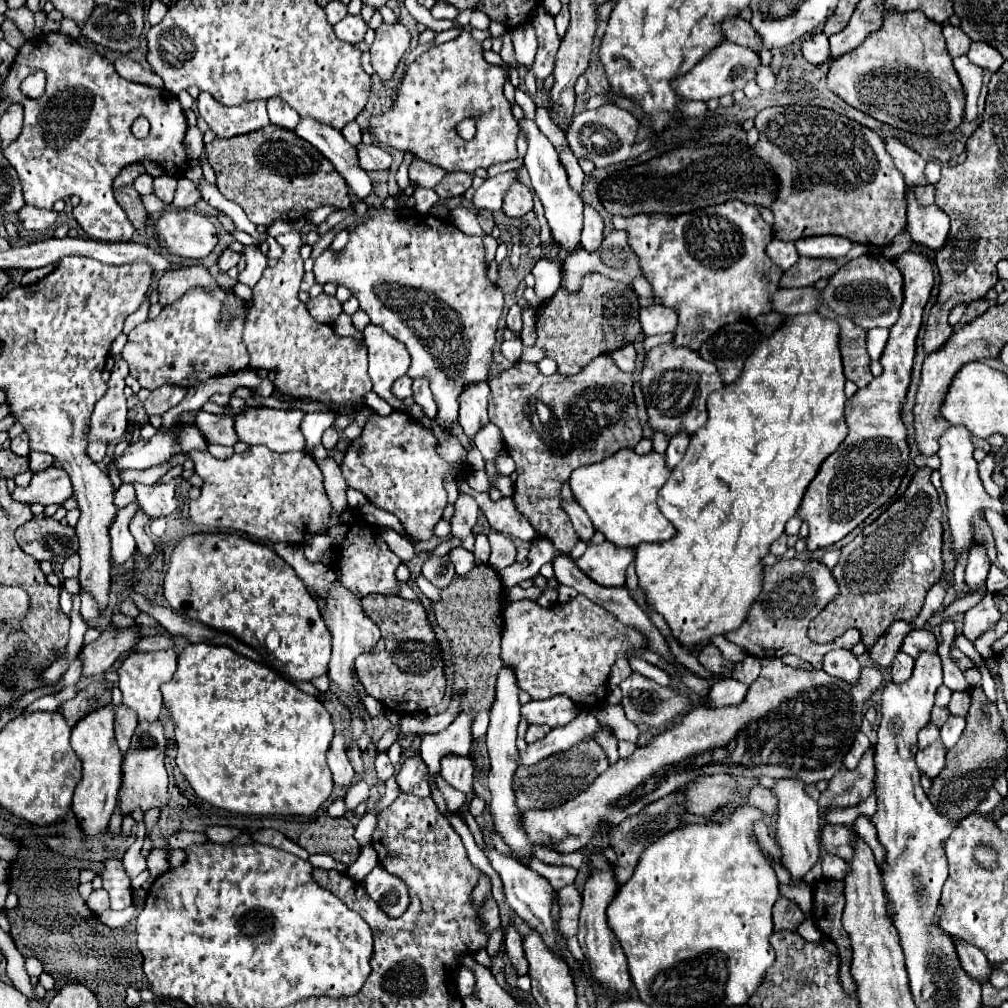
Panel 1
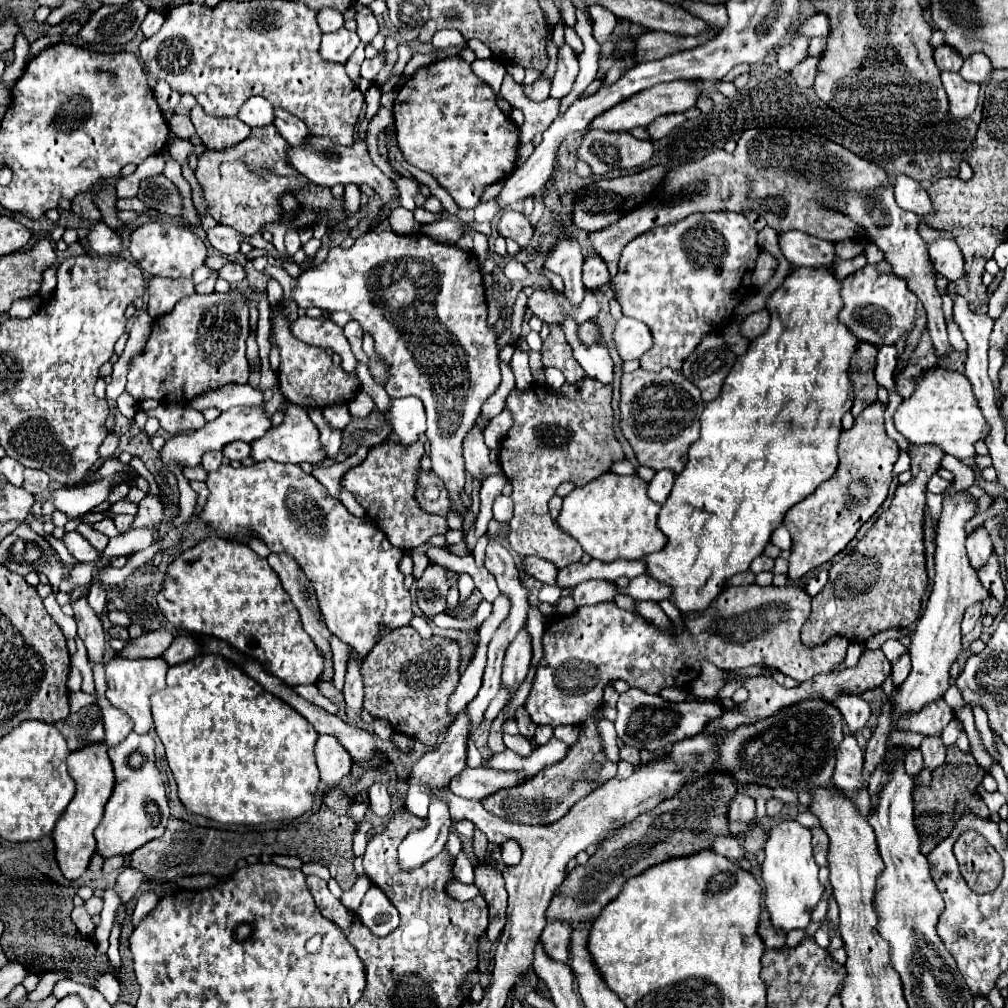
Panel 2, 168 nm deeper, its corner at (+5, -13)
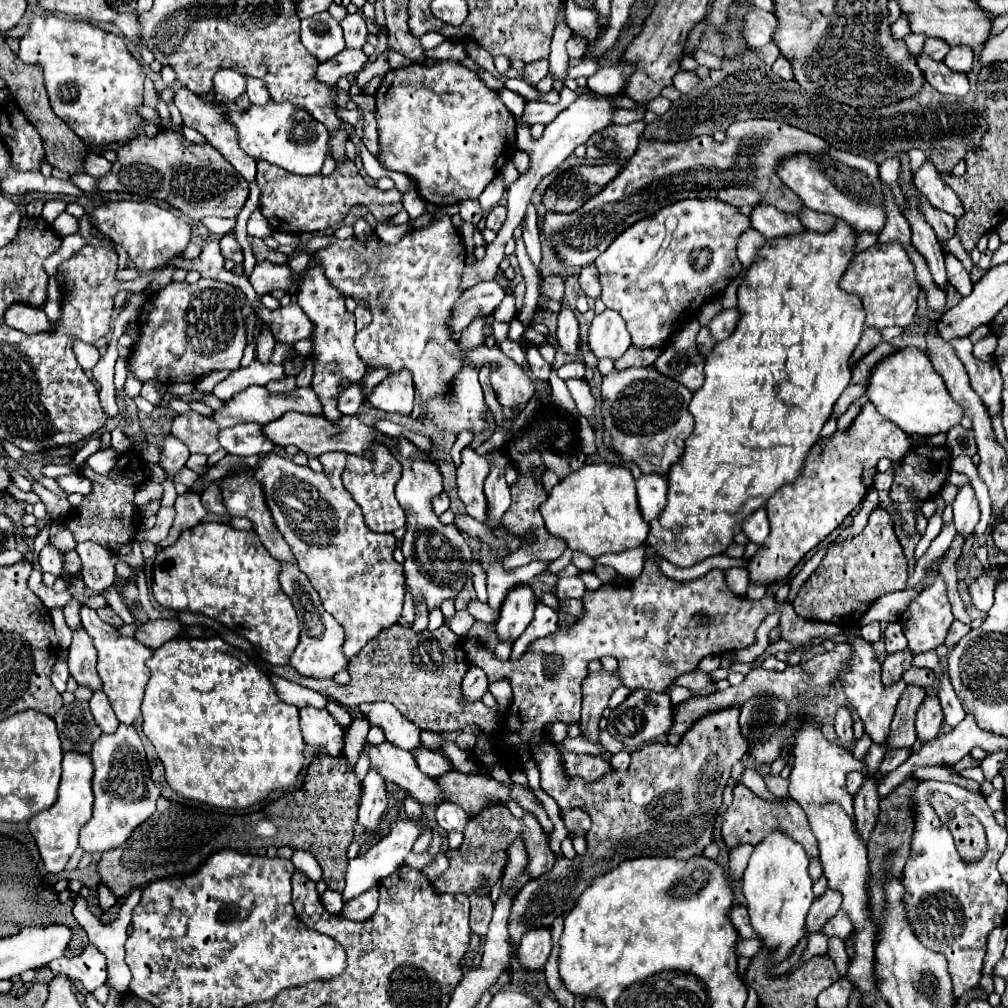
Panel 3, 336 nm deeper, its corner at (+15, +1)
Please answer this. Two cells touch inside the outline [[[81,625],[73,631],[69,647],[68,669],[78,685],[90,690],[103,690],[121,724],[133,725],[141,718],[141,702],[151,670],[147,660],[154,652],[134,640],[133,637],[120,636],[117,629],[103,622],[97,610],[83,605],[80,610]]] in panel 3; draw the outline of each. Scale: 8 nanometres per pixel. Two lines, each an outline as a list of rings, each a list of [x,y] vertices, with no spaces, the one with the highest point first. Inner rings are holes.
[[[83,605],[79,615],[81,625],[90,634],[97,651],[97,671],[101,680],[101,690],[108,696],[108,701],[121,724],[133,725],[137,719],[141,718],[141,702],[151,676],[147,660],[153,656],[154,652],[133,637],[120,636],[116,628],[103,622],[97,610],[89,606]]]
[[[84,626],[73,631],[69,647],[68,669],[78,685],[90,690],[100,690],[101,680],[97,671],[97,651]]]

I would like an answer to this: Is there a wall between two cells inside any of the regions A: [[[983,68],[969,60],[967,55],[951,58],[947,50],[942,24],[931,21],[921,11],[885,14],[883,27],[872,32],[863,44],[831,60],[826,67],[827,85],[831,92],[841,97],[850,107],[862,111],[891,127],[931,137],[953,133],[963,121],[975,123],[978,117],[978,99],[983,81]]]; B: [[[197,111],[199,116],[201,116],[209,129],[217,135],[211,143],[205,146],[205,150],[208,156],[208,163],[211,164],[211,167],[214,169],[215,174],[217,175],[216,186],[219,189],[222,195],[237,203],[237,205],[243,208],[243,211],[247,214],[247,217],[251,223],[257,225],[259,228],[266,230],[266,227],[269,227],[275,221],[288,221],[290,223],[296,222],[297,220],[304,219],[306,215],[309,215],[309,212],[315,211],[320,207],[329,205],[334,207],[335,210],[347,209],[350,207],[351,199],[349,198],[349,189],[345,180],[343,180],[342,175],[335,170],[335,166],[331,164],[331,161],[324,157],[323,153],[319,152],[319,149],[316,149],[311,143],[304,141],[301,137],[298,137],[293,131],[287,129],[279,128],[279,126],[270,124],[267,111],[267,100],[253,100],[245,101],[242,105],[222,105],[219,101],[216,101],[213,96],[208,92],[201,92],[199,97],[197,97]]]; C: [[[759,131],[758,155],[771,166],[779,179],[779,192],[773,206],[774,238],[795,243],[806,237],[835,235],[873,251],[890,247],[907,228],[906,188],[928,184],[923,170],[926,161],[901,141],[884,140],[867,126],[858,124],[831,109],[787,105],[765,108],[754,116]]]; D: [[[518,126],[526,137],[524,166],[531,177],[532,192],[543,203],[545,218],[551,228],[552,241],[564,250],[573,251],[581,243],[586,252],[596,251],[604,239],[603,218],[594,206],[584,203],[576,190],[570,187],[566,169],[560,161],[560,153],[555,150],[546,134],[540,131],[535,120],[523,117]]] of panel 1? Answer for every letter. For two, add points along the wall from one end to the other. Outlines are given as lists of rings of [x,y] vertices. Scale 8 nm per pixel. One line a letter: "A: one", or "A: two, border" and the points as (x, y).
A: two, border (953, 58), (952, 65), (962, 85), (965, 97), (963, 106), (964, 119)
B: two, border (269, 124), (267, 123), (251, 132), (216, 138)
C: two, border (884, 140), (884, 149), (902, 175), (907, 186)
D: two, border (584, 203), (582, 226), (579, 235), (580, 242)

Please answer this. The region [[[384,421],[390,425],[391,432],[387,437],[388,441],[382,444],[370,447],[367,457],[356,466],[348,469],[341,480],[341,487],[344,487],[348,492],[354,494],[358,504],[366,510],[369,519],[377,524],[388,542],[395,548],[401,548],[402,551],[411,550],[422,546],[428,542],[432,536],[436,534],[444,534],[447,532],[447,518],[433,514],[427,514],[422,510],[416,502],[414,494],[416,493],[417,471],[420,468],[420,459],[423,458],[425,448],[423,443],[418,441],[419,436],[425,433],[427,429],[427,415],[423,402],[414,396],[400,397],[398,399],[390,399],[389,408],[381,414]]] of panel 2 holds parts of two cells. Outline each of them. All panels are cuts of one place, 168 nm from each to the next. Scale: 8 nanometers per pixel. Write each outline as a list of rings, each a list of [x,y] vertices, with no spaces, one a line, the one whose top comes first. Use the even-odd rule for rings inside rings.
[[[414,396],[390,399],[389,408],[381,416],[392,430],[387,440],[399,446],[412,446],[427,429],[423,402]]]
[[[384,441],[382,444],[370,447],[367,457],[356,466],[348,469],[341,480],[341,487],[354,494],[358,504],[366,510],[369,519],[377,524],[388,542],[402,551],[422,546],[436,534],[447,532],[447,518],[427,514],[416,502],[417,471],[425,448],[417,441],[412,446],[399,446],[394,442]]]

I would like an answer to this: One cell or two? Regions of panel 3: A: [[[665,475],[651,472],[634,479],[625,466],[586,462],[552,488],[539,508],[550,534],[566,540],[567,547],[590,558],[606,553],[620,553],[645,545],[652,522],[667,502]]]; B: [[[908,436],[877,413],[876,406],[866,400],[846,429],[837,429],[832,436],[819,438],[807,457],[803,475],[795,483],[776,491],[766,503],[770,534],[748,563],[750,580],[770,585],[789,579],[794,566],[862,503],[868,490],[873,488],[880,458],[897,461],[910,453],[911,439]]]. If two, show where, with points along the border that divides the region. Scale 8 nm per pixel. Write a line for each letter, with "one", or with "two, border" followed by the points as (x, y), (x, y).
A: two, border (635, 480), (634, 487), (639, 509), (643, 519), (648, 522)
B: one

